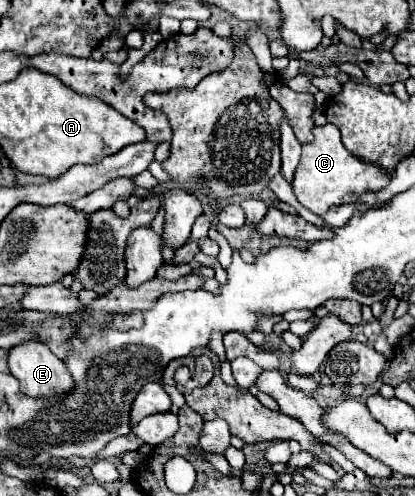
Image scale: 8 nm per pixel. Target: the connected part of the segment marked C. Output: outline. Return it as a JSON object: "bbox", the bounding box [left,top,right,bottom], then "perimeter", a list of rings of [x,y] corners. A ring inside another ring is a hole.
{"bbox":[293,123,391,215],"perimeter":[[[327,123],[323,127],[313,127],[313,135],[315,139],[311,143],[303,145],[303,155],[301,155],[301,163],[293,175],[293,193],[297,197],[297,201],[313,211],[315,215],[325,215],[329,211],[329,207],[333,205],[341,205],[341,203],[355,203],[359,201],[361,195],[365,193],[377,193],[383,187],[387,187],[387,183],[391,181],[391,177],[387,173],[383,173],[379,167],[359,161],[355,159],[341,143],[341,133],[335,125]]]}

